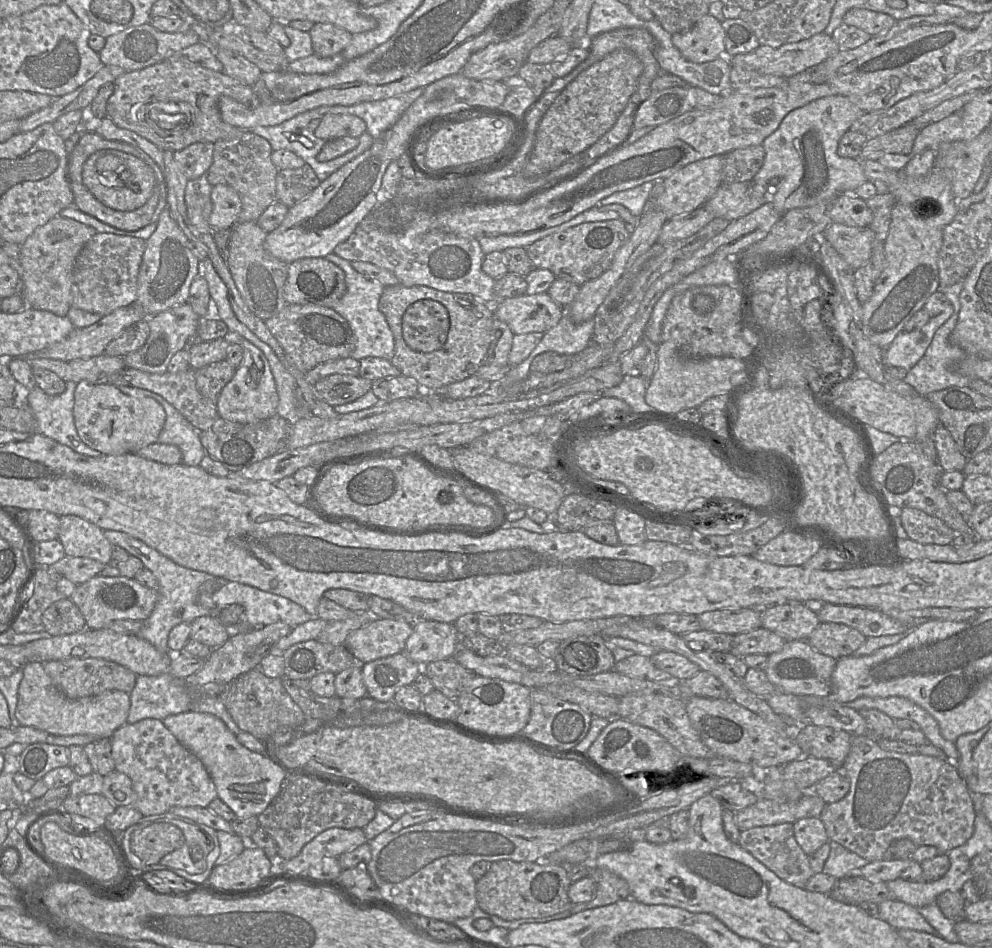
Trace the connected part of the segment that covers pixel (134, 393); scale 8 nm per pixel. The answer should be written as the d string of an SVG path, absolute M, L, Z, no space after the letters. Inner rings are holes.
M119 386L118 389L132 397L150 397L155 399L165 411L165 423L157 442L177 446L182 453L183 464L198 466L205 456L200 441L200 432L179 411L162 396L152 391L133 386Z

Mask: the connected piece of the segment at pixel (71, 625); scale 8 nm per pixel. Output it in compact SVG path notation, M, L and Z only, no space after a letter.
M70 598L51 604L42 614L42 623L44 631L51 636L73 634L86 629L82 613Z

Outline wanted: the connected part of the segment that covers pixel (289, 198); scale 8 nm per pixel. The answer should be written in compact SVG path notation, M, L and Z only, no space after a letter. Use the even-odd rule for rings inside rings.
M307 163L300 168L279 170L276 177L277 200L293 207L307 198L320 183Z

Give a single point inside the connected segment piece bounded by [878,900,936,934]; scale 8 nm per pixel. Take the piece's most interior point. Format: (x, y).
(899, 915)

